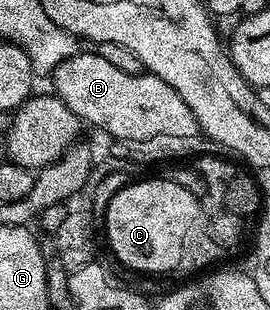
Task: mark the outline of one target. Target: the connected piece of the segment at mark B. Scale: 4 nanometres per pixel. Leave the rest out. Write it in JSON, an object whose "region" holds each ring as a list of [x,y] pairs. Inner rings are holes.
{"region":[[[77,52],[70,56],[70,60],[58,64],[58,68],[52,71],[50,81],[56,85],[56,97],[80,117],[81,123],[88,125],[89,122],[105,130],[113,139],[145,140],[155,135],[194,136],[201,133],[194,112],[186,108],[186,100],[182,100],[170,84],[147,72],[121,72],[94,52]]]}

